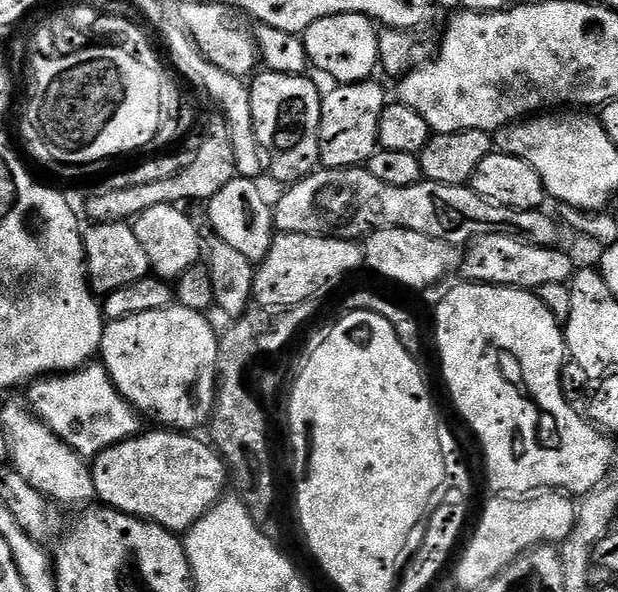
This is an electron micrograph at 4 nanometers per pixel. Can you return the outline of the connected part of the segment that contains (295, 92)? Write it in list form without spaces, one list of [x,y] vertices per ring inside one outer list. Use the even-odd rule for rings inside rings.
[[[263,69],[249,83],[253,129],[259,150],[269,164],[269,175],[271,171],[272,177],[282,185],[297,183],[320,166],[319,130],[323,100],[318,85],[309,78],[306,74],[286,75]]]

